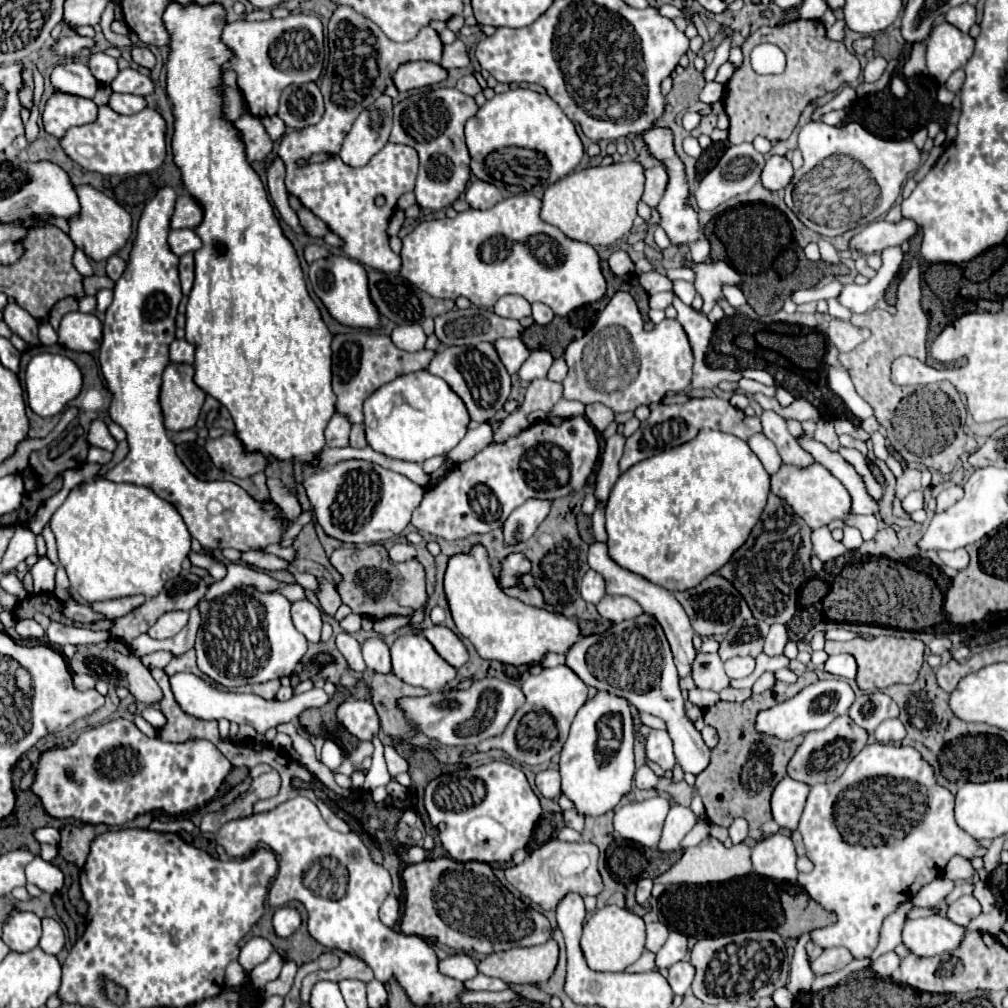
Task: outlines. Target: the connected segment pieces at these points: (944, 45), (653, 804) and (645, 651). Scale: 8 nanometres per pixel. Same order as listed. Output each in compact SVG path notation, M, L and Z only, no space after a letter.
M940 23L930 39L928 39L928 51L926 51L926 65L930 77L934 77L938 83L944 83L950 73L956 69L962 69L974 51L974 39L968 33L958 31L950 23Z
M650 797L640 803L628 803L614 813L614 831L644 847L656 847L670 801L664 797Z
M642 613L634 619L634 627L622 627L614 633L580 637L566 655L566 665L586 683L600 691L630 699L630 703L644 713L652 713L666 721L668 733L674 741L674 753L684 771L698 775L710 759L702 735L684 715L684 699L678 687L678 671L672 661L672 651L664 629L652 615Z

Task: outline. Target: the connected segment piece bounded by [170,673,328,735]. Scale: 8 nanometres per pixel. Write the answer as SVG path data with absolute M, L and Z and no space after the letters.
M174 673L170 677L170 687L174 693L176 703L182 707L184 713L196 717L196 719L204 719L204 721L220 721L220 719L228 719L232 723L248 723L256 729L258 735L264 735L270 727L276 727L278 723L284 721L294 721L304 709L308 707L322 707L328 701L328 695L324 693L324 689L310 689L302 695L294 695L288 701L266 701L258 695L246 695L246 693L232 693L232 691L220 691L216 689L212 683L200 679L194 673Z

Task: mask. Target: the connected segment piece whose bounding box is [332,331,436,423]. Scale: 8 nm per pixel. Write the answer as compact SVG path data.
M354 331L354 333L338 333L332 339L332 387L338 397L336 401L336 411L346 415L350 423L362 423L362 403L364 399L374 393L380 385L406 375L414 371L424 371L428 363L432 361L432 355L436 351L416 351L408 353L398 349L396 345L392 347L392 341L388 335L374 335L374 333L364 333L364 331Z

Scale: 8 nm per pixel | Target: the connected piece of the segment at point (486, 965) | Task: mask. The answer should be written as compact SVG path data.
M548 939L534 947L516 947L502 953L492 953L478 963L478 971L488 977L498 977L508 985L546 983L558 963L558 943Z

